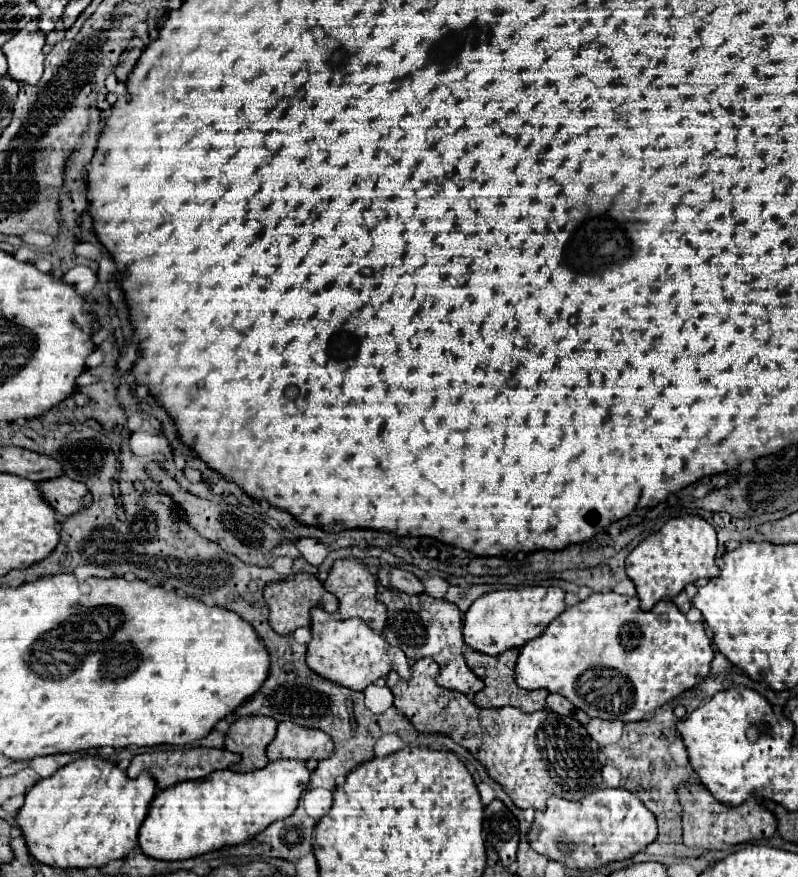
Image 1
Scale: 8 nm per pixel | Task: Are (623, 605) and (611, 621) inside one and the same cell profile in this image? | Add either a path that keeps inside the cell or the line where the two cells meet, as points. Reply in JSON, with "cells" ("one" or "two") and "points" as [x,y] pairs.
{"cells":"one","points":[[614,613]]}

